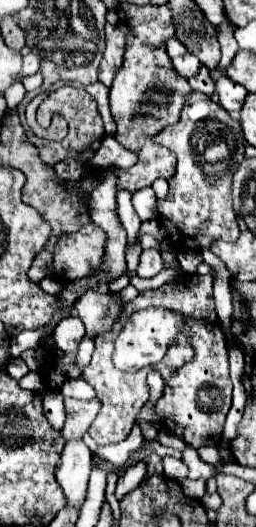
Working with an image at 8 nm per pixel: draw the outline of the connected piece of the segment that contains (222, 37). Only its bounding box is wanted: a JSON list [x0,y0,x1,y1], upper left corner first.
[216,21,238,69]

